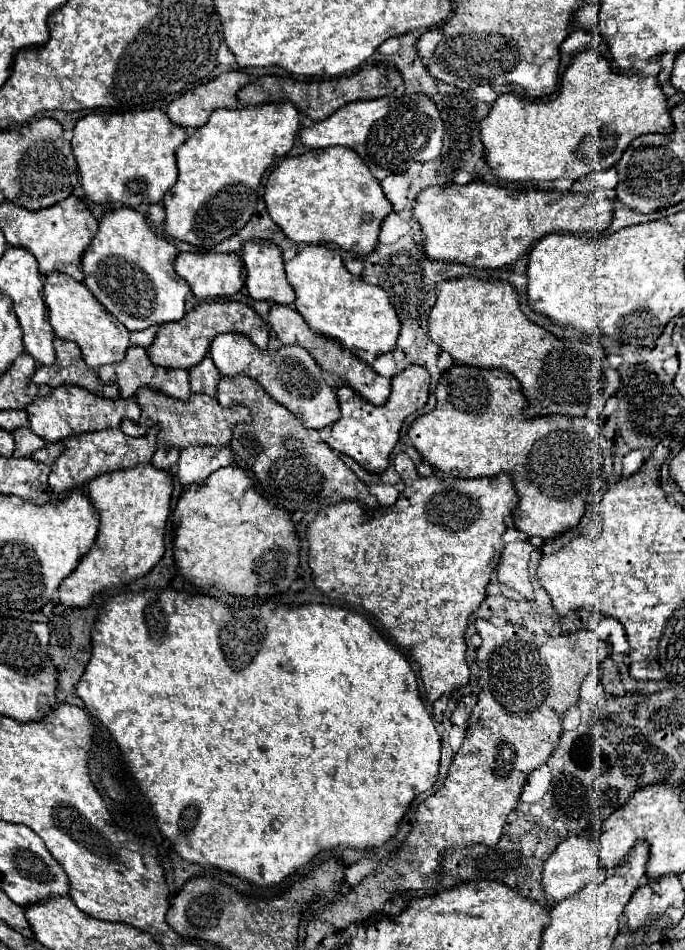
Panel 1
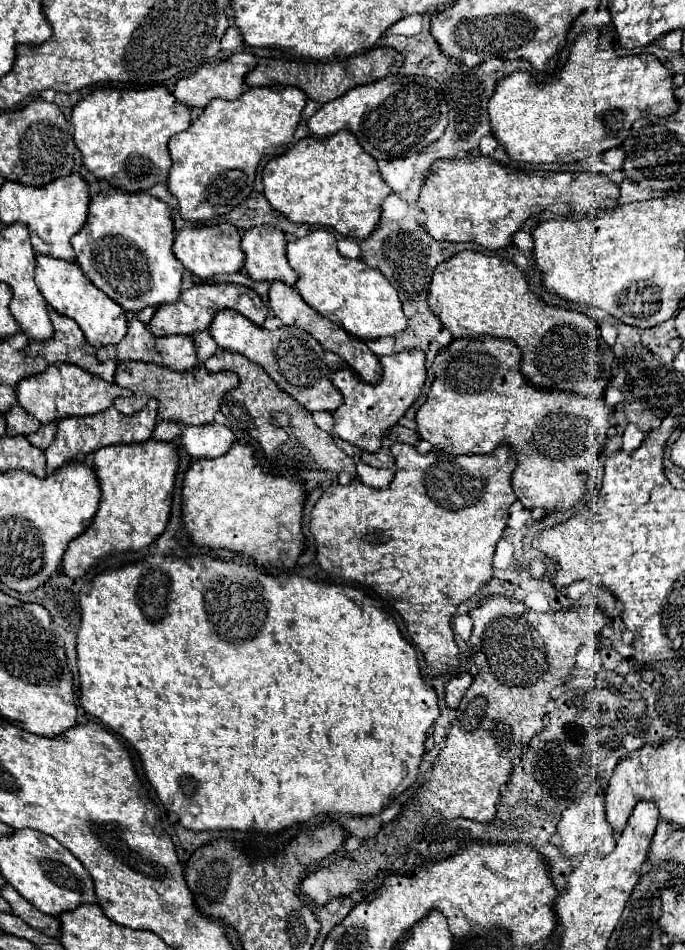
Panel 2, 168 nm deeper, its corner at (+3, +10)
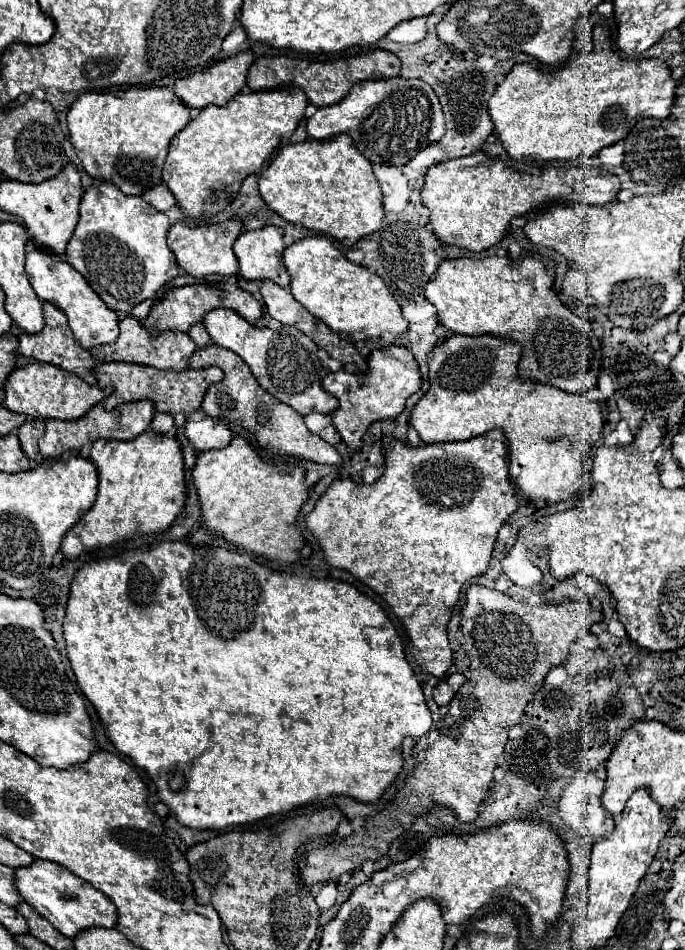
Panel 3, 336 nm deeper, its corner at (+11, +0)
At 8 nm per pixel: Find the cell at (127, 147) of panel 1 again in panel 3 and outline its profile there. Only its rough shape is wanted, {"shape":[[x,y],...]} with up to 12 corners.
{"shape":[[166,87],[82,93],[70,141],[124,195],[160,185],[188,107]]}

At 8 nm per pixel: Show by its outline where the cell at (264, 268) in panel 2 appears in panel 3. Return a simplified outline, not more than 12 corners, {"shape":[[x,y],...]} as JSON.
{"shape":[[282,229],[244,231],[234,253],[246,281],[290,285]]}

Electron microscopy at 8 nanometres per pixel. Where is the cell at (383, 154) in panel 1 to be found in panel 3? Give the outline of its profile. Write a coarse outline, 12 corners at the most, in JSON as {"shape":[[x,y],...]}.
{"shape":[[420,79],[360,81],[308,119],[370,163],[406,165],[444,135]]}

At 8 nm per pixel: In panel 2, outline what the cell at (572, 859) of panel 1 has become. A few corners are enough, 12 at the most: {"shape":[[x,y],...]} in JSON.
{"shape":[[588,789],[558,823],[564,855],[610,853],[604,789]]}

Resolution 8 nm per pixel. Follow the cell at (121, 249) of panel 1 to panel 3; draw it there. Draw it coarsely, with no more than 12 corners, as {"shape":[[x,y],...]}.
{"shape":[[112,183],[82,195],[66,261],[130,313],[176,275],[170,221]]}

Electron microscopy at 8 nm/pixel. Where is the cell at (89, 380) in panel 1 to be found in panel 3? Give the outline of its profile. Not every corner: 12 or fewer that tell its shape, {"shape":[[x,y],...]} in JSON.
{"shape":[[44,303],[46,325],[18,337],[18,353],[96,385],[98,361],[82,349],[66,315]]}

